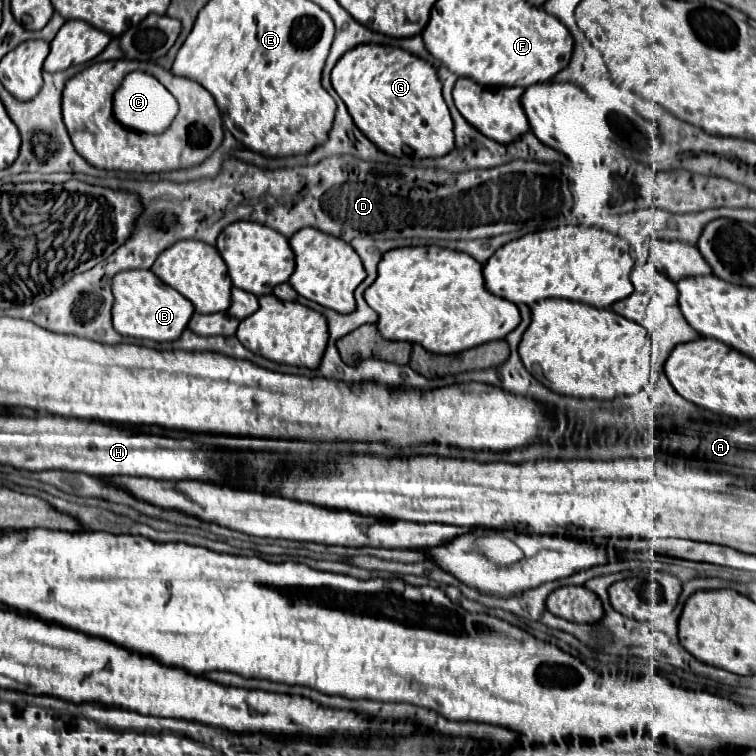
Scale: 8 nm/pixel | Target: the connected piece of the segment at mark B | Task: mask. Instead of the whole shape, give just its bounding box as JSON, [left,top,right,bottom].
[112,270,194,342]

